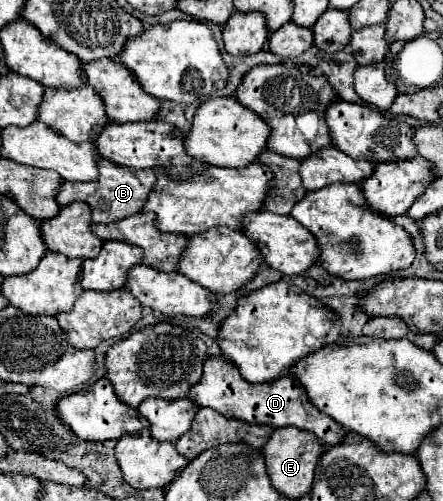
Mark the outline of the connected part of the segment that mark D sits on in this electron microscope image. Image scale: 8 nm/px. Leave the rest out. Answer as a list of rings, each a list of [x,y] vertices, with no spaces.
[[[222,355],[206,359],[204,375],[202,375],[200,383],[196,383],[190,389],[188,397],[198,407],[210,407],[226,417],[234,417],[234,419],[240,419],[246,423],[262,423],[262,425],[270,425],[270,427],[294,425],[298,429],[306,429],[306,431],[314,433],[328,447],[340,445],[342,439],[346,437],[346,429],[342,429],[326,413],[318,411],[314,407],[314,403],[308,399],[304,387],[292,375],[274,379],[270,383],[248,383],[246,379],[242,379],[238,367],[230,359],[224,359]]]

